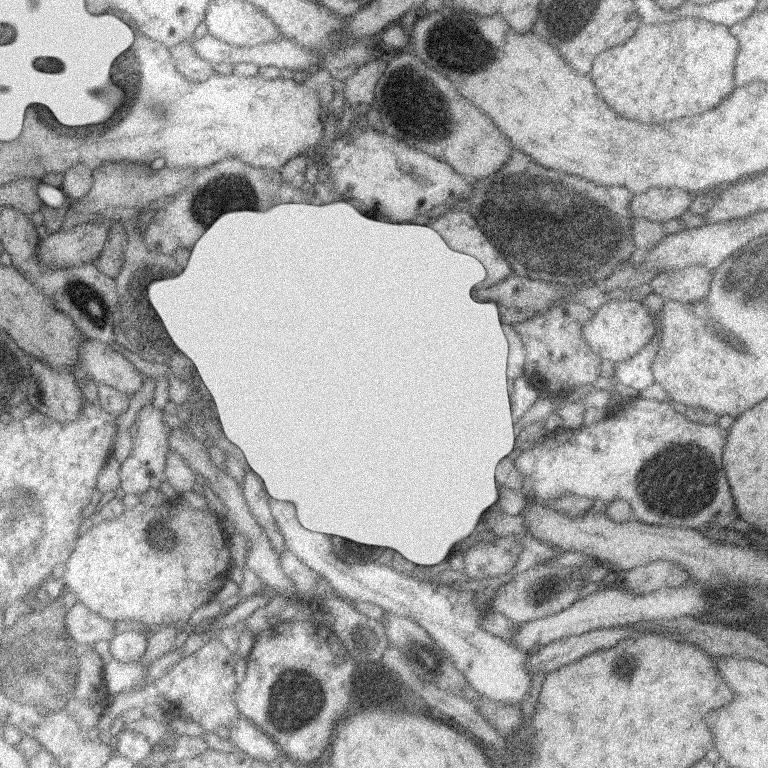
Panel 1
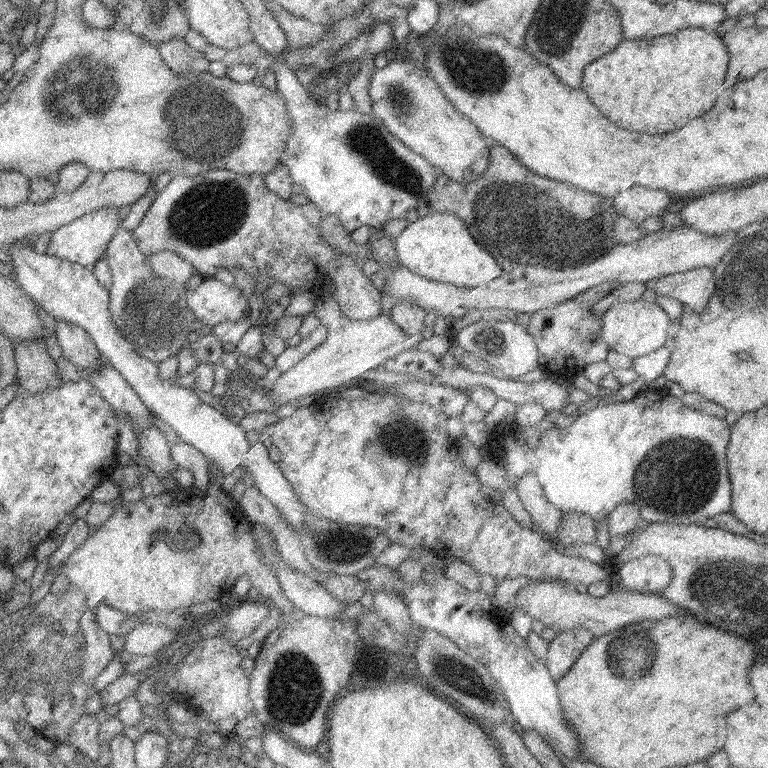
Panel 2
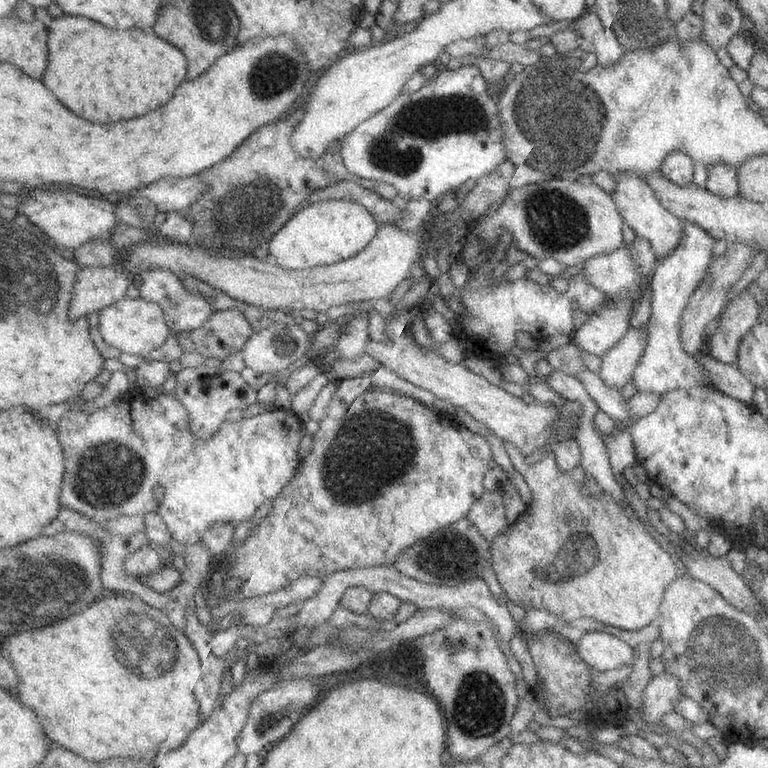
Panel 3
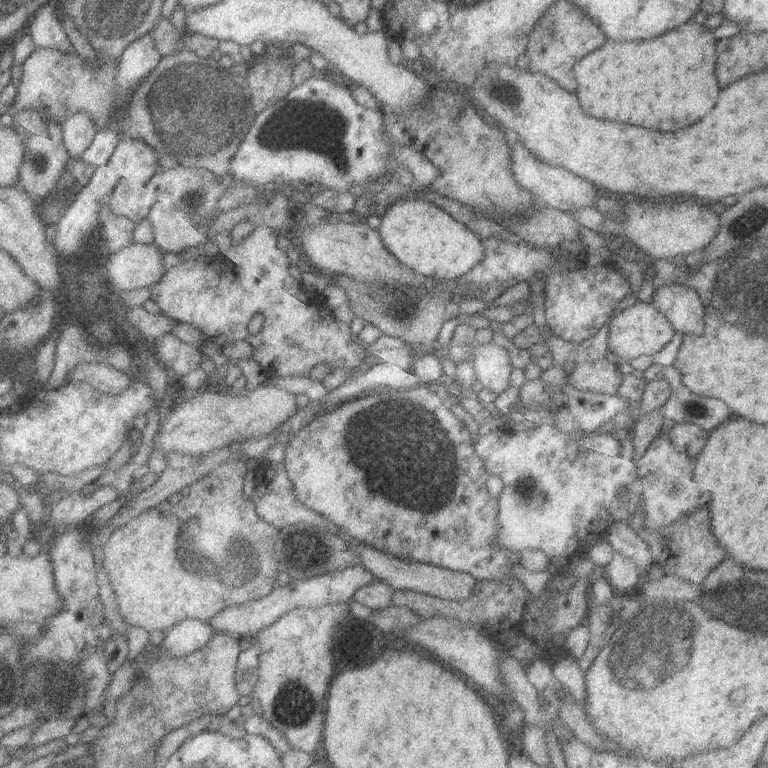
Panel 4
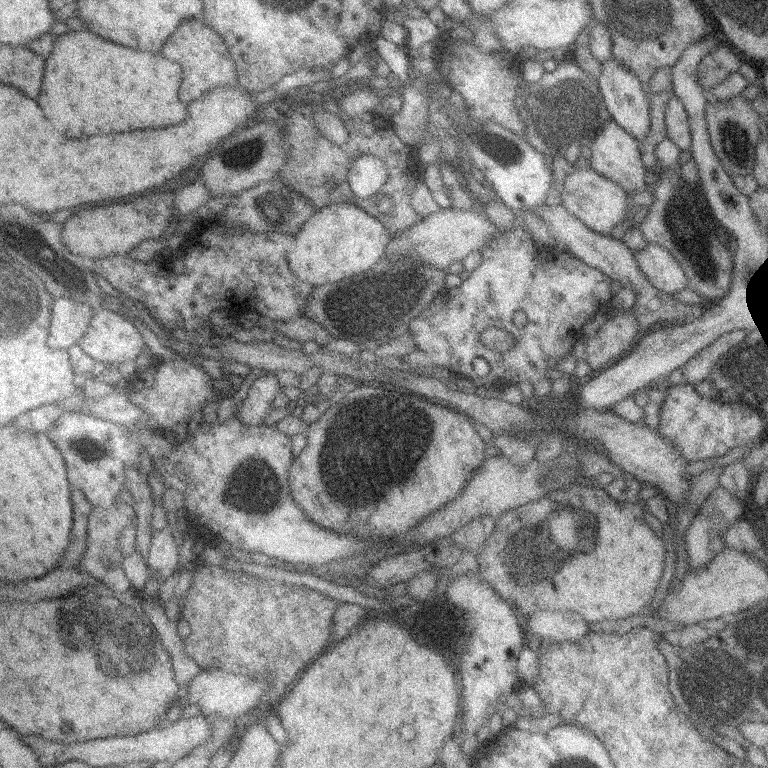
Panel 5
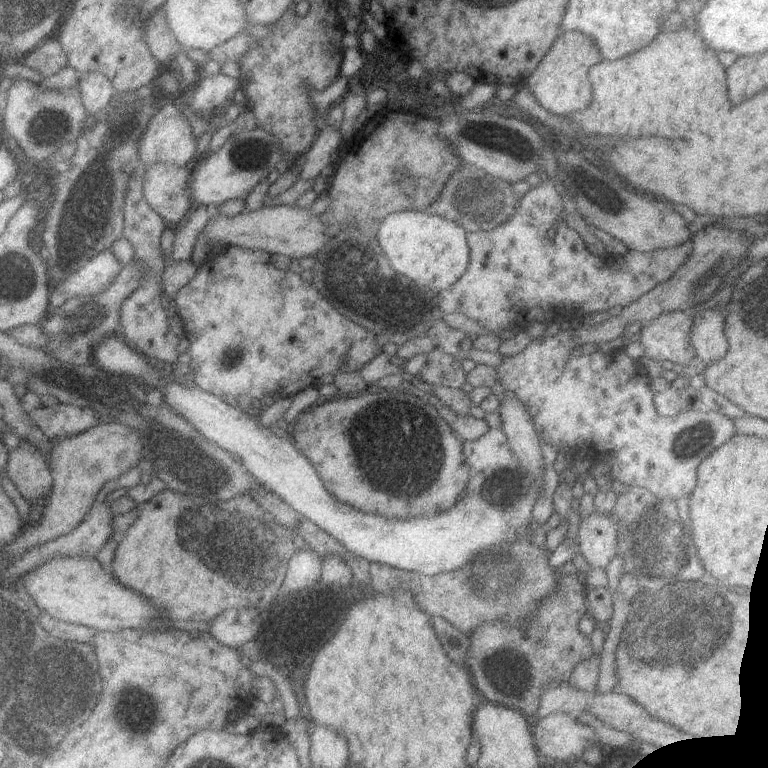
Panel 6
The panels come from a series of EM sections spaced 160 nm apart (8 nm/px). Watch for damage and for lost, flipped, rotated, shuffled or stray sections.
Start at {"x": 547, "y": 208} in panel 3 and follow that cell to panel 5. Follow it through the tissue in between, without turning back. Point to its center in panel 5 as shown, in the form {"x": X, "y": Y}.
{"x": 598, "y": 203}

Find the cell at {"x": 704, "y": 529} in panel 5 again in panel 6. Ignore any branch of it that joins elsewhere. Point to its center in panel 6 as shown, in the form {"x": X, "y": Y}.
{"x": 26, "y": 470}

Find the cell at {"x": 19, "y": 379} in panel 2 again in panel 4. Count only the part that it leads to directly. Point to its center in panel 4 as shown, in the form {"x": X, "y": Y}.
{"x": 10, "y": 289}

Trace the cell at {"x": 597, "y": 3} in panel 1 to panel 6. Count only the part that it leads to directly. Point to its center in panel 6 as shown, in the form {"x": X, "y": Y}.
{"x": 561, "y": 83}

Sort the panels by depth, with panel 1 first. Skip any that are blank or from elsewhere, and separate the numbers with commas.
1, 2, 3, 4, 5, 6

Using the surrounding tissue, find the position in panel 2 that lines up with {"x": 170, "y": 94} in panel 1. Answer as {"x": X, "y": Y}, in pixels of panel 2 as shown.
{"x": 163, "y": 100}

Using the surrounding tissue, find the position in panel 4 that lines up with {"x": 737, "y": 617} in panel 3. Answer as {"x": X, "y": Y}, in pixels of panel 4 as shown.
{"x": 33, "y": 612}

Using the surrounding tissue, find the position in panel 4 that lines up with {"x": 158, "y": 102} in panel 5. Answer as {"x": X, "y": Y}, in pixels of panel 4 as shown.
{"x": 600, "y": 97}

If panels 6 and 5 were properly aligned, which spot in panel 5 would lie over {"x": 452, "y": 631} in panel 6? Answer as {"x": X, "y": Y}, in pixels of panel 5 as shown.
{"x": 315, "y": 631}

